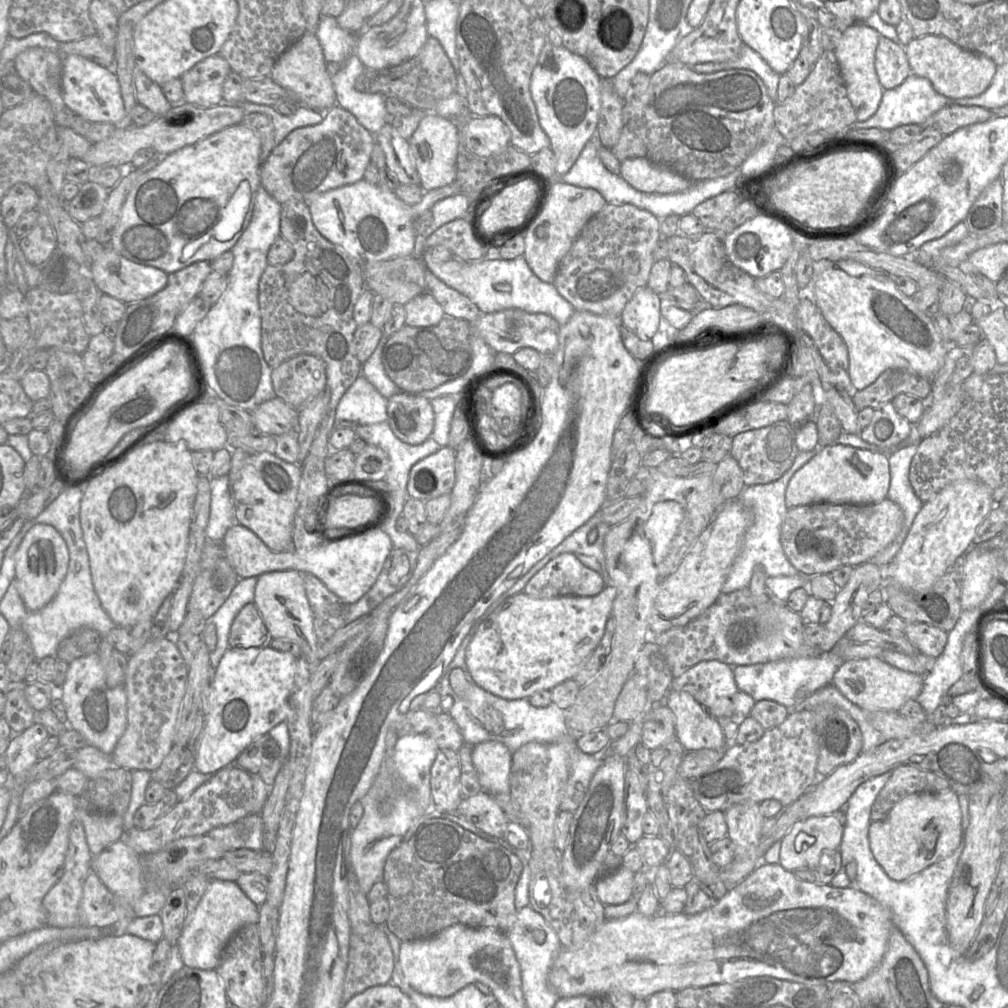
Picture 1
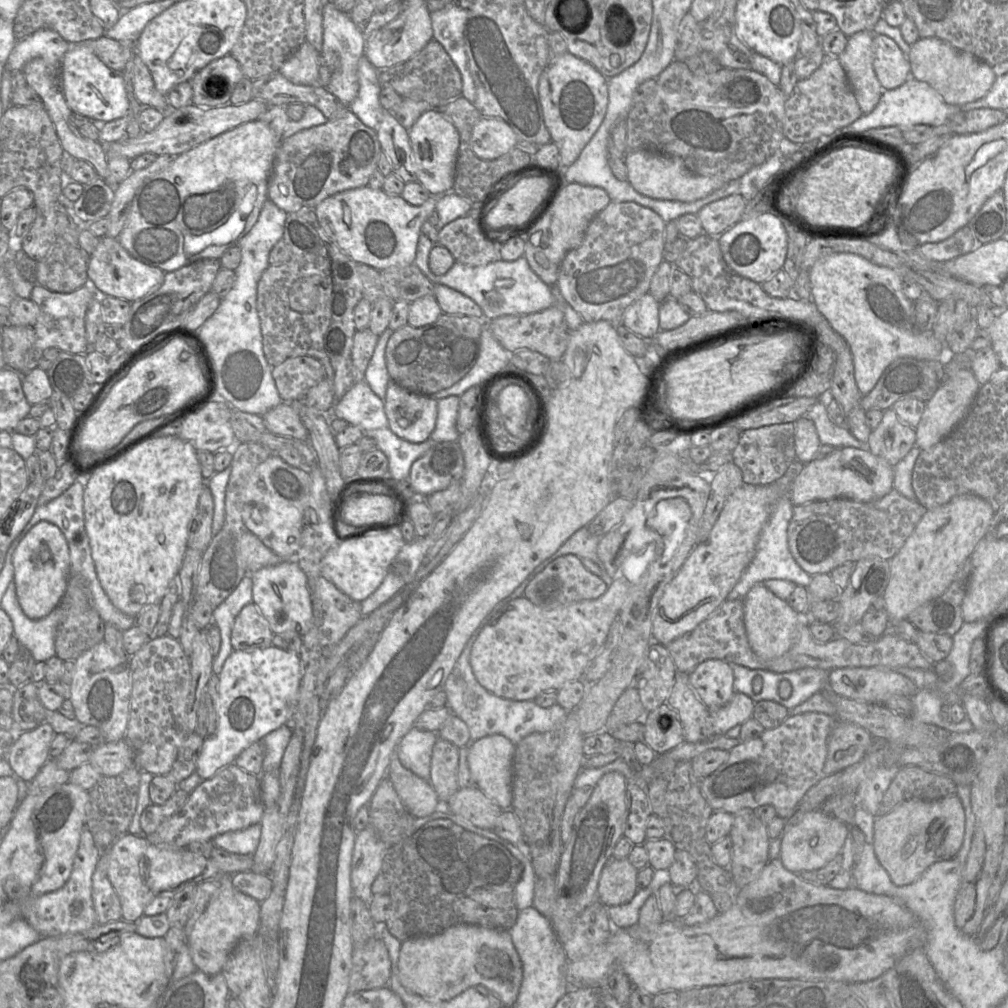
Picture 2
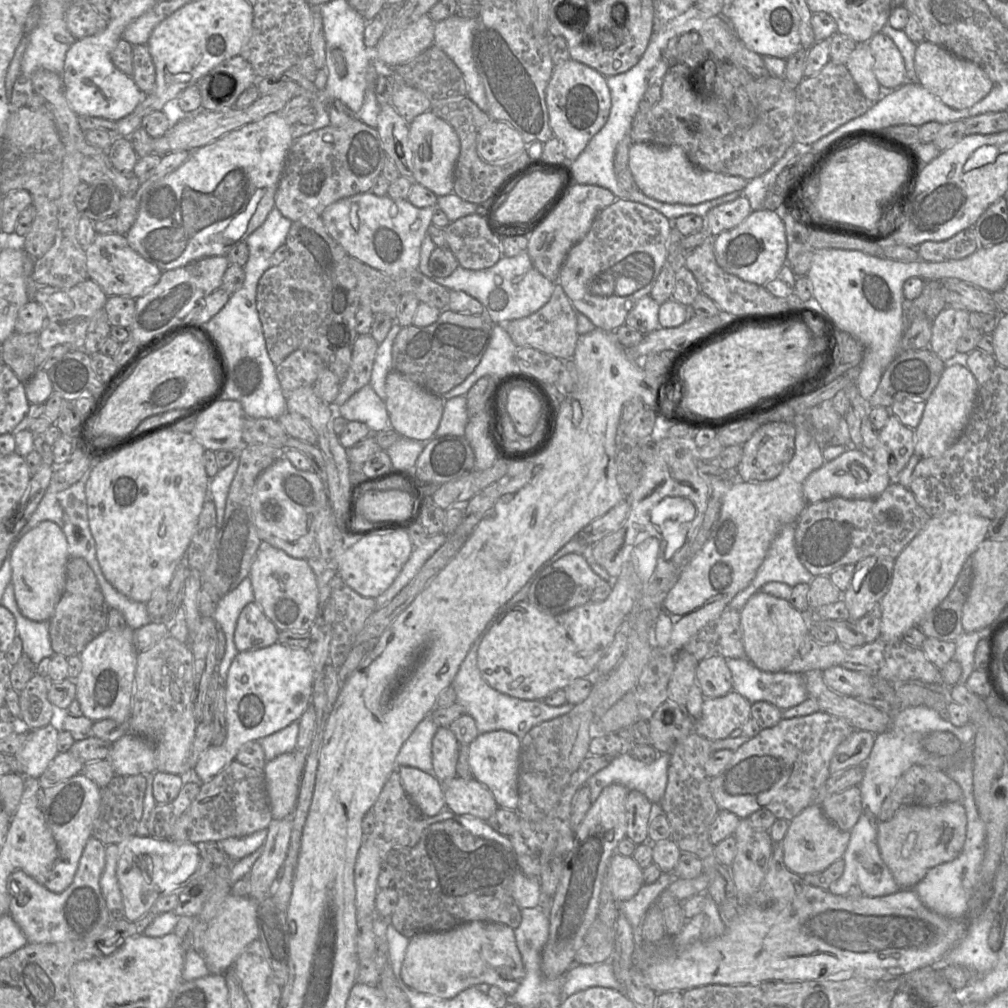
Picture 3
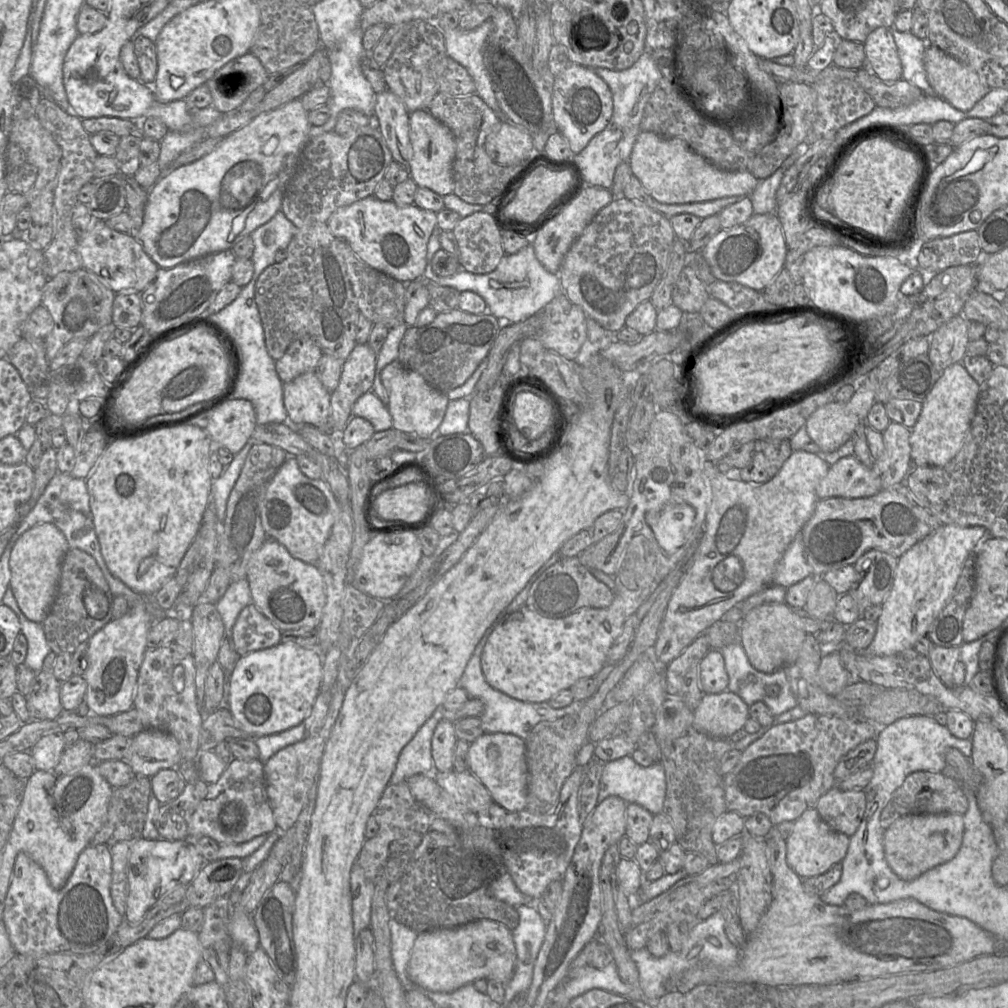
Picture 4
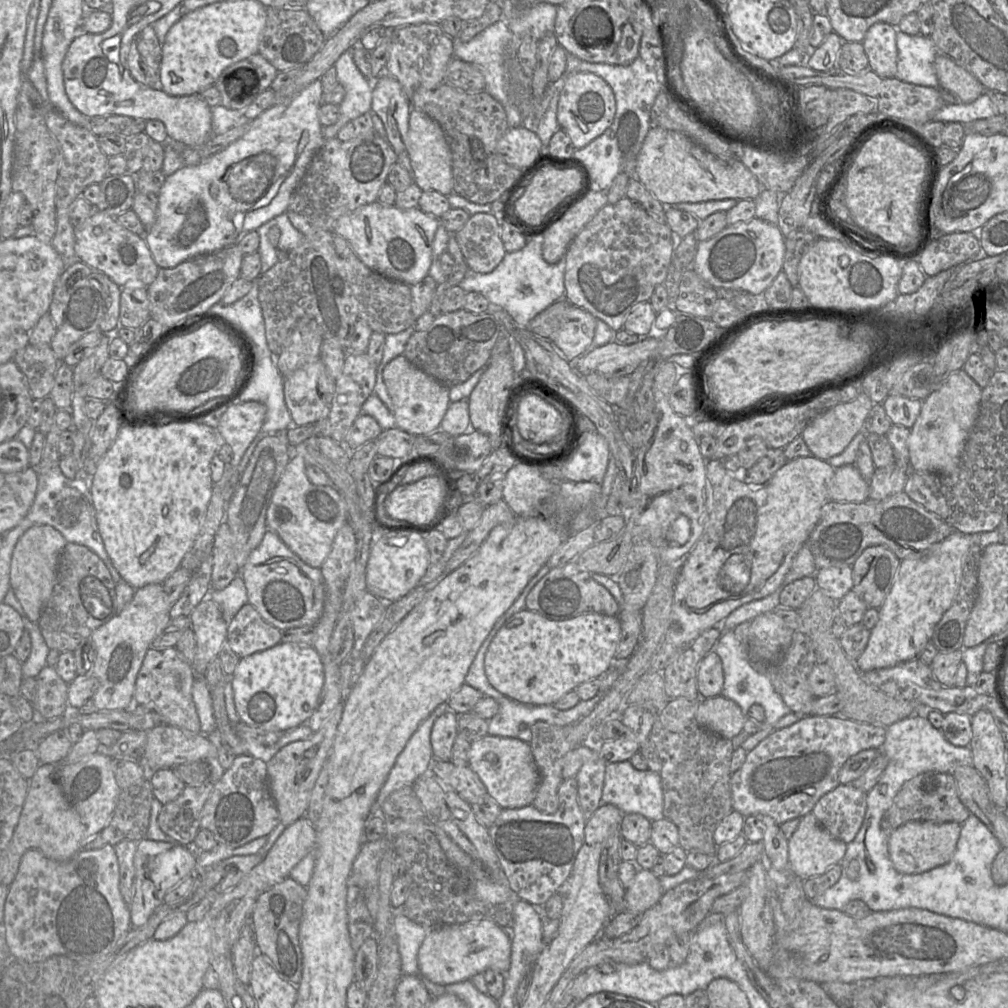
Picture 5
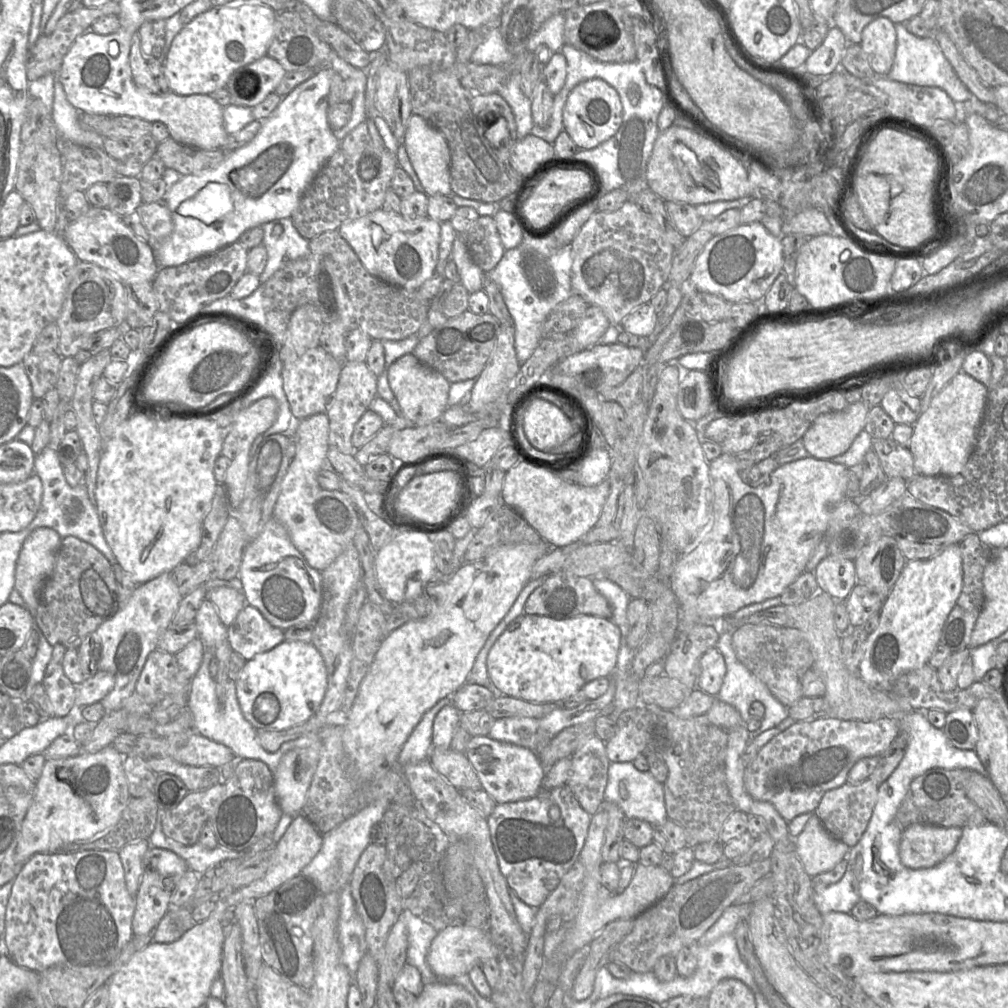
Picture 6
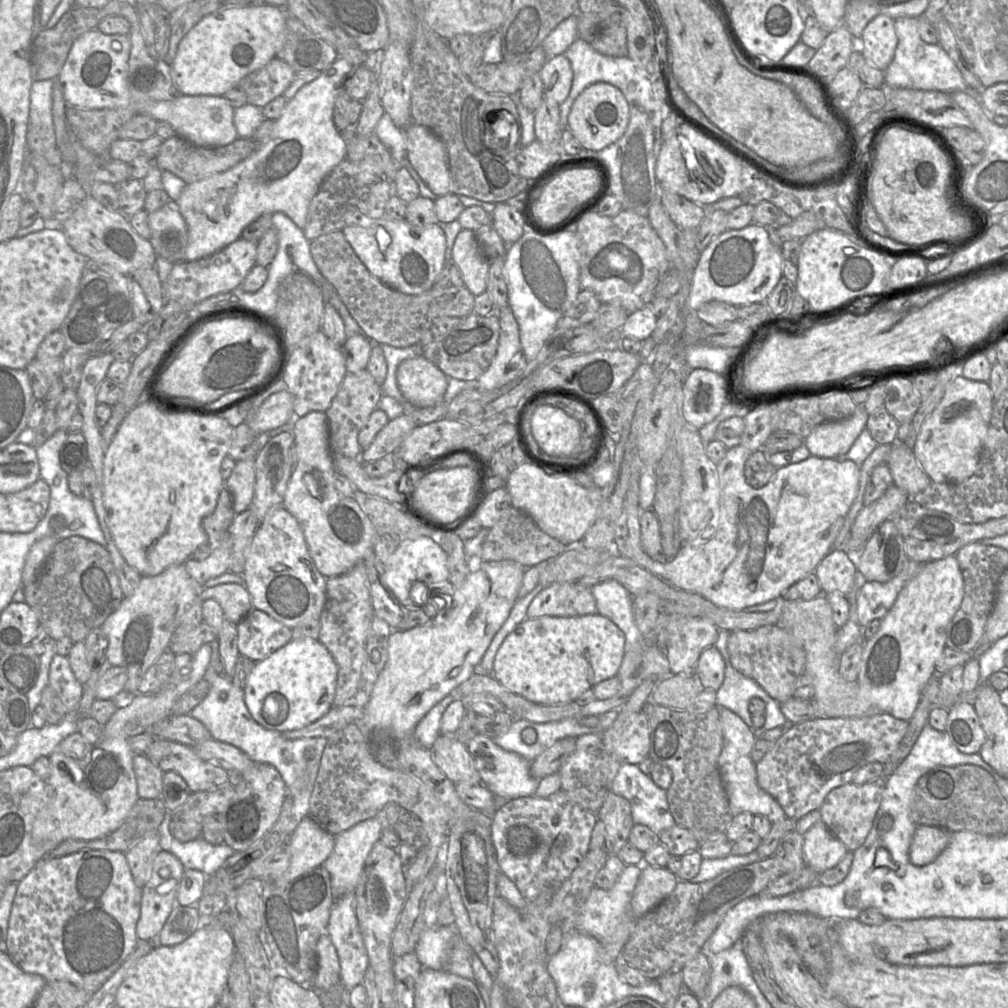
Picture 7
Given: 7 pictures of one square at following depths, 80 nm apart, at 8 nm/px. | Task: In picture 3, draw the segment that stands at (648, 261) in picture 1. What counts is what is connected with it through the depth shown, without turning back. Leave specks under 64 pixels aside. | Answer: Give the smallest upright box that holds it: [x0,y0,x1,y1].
[558,199,672,332]

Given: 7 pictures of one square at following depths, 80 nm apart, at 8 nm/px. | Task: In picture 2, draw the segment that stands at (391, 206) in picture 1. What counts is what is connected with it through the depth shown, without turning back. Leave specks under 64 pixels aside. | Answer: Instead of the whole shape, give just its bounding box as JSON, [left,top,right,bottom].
[314,185,441,270]

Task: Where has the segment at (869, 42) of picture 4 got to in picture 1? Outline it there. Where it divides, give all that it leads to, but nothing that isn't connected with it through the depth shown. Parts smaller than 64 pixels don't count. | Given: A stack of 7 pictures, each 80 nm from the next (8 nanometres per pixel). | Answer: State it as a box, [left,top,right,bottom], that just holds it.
[875,36,911,90]

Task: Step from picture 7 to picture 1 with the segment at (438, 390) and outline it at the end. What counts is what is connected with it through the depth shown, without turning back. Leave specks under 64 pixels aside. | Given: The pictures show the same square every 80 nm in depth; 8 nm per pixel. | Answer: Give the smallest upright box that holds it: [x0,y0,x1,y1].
[387,392,435,445]

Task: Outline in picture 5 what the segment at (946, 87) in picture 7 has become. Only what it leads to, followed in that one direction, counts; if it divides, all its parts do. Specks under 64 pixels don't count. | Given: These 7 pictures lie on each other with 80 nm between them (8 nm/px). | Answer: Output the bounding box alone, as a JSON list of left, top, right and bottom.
[895,28,959,104]

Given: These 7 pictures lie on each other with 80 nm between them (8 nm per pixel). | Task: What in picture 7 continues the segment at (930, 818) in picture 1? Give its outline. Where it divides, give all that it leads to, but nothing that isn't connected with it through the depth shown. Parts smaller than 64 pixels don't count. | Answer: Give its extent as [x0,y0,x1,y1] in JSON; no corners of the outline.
[909,825,950,866]

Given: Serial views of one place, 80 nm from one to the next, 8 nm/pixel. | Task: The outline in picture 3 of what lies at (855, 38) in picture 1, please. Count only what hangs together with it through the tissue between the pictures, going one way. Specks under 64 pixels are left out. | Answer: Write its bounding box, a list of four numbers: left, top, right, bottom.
[845,43,884,106]

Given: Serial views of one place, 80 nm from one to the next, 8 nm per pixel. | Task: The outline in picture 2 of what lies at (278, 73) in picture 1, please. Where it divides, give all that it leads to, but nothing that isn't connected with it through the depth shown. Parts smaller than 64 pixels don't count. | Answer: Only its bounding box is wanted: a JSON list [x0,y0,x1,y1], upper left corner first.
[279,41,321,86]

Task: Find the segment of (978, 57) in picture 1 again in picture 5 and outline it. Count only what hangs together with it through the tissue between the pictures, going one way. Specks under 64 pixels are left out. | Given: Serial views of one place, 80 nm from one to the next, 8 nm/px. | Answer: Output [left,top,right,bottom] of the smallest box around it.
[934,53,987,103]

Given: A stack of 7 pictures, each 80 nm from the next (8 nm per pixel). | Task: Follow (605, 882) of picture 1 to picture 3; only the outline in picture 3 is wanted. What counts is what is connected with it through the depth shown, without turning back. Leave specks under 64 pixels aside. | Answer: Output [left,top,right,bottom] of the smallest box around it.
[606,853,645,903]

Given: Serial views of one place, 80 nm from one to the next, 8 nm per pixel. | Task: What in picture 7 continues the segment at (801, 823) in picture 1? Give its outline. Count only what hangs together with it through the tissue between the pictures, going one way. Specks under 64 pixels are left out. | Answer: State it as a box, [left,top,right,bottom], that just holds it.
[803,821,849,874]

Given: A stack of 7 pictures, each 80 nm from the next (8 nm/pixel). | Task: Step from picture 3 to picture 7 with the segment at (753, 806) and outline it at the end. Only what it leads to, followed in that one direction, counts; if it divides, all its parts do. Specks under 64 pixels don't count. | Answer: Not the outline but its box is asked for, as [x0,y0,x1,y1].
[756,713,908,820]

